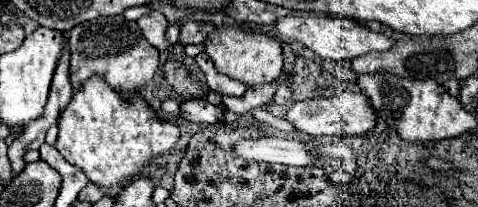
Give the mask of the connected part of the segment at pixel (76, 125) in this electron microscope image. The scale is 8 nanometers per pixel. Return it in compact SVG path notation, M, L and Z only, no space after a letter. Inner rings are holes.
M93 77L81 85L67 109L61 113L57 151L71 165L79 167L87 179L103 189L125 187L141 175L151 161L171 149L179 141L179 127L157 117L157 113L139 97L135 105L123 105L115 91L101 77Z

